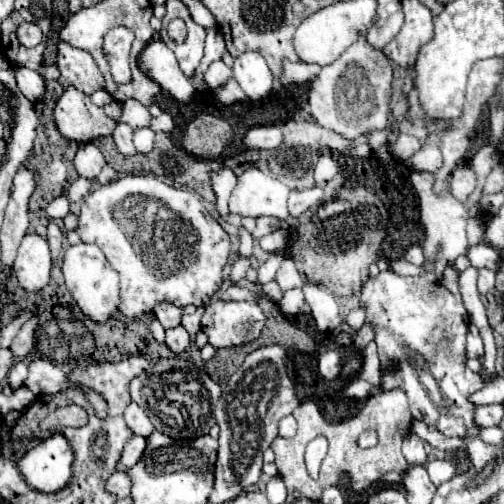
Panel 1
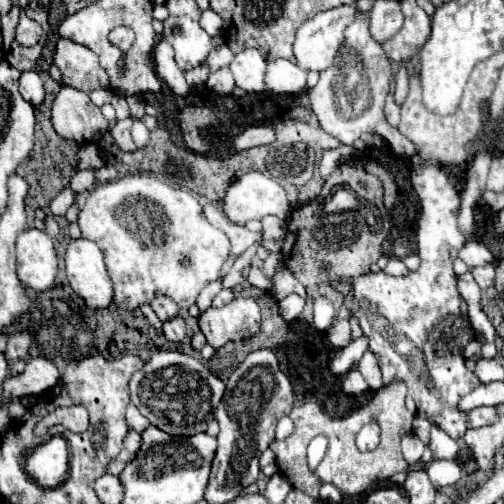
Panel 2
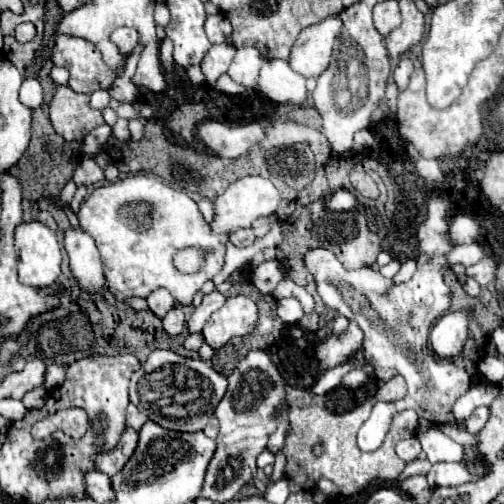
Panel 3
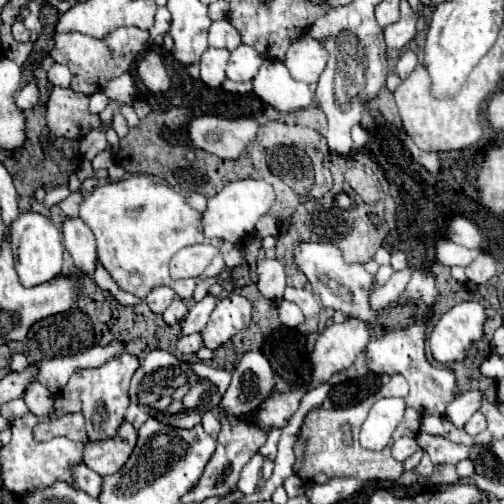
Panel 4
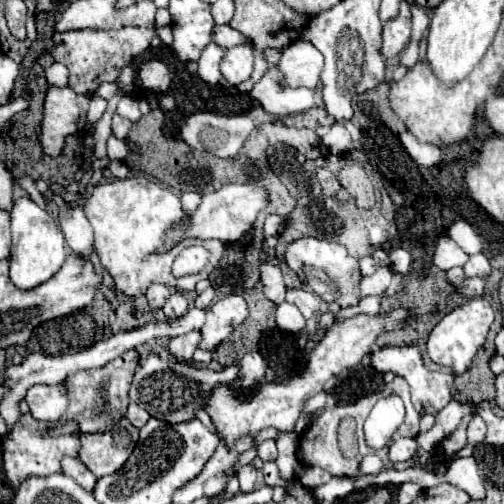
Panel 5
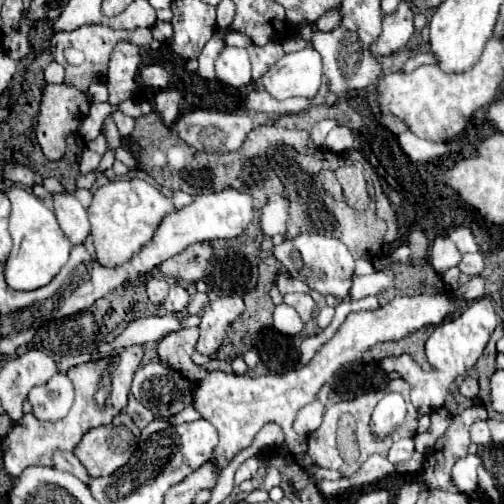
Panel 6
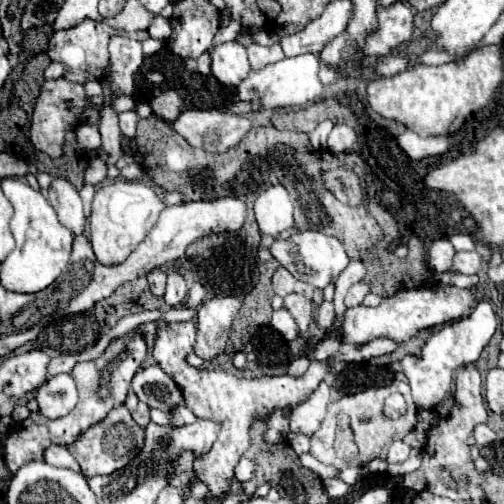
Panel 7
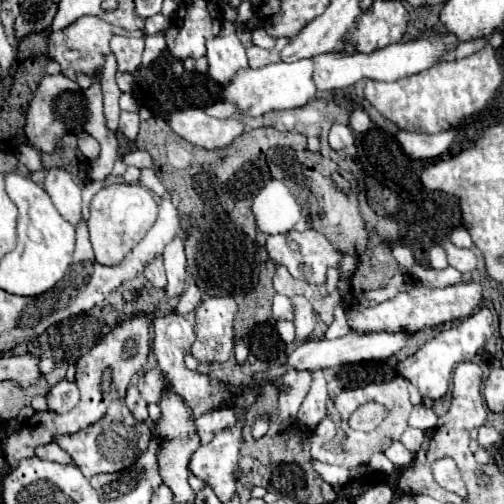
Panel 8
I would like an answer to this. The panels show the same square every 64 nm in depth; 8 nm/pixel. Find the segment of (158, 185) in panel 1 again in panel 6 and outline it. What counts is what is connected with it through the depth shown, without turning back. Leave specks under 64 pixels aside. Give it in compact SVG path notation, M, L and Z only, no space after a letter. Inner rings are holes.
M140 178L114 180L114 182L108 182L106 186L100 186L94 192L94 200L88 208L96 260L102 266L110 266L110 268L128 262L152 238L164 214L172 210L174 210L174 204L170 202L170 198L164 196L146 180L140 180ZM194 244L182 254L166 260L160 270L164 276L170 276L178 282L198 282L204 276L208 260L212 256L212 248L208 244Z

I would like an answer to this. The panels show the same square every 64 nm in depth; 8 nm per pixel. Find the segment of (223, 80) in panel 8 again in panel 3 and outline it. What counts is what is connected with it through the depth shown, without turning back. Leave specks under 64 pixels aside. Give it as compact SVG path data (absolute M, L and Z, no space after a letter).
M244 46L236 50L236 56L228 68L228 74L234 82L246 86L246 88L256 88L256 78L258 78L258 70L262 66L262 54L252 48L252 46Z

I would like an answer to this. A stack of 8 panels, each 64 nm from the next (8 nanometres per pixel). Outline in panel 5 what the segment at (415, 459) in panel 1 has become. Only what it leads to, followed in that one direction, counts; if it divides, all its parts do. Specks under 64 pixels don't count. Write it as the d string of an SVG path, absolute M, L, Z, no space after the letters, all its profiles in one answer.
M398 438L390 446L390 460L392 462L406 462L416 452L416 440L414 438Z

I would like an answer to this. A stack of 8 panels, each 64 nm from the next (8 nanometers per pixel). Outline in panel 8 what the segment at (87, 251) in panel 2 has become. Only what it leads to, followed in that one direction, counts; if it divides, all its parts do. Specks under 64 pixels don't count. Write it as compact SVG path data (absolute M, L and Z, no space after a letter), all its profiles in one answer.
M48 168L44 174L44 190L50 194L54 206L68 222L76 224L82 212L82 188L64 168Z

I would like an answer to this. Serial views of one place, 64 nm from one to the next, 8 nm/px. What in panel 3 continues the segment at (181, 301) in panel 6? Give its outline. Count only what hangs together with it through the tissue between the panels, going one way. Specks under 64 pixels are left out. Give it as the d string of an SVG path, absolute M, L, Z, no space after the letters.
M176 304L176 306L172 308L172 312L168 312L168 314L164 316L162 322L164 322L164 330L166 330L170 336L178 336L178 334L184 330L184 324L186 324L182 306Z

